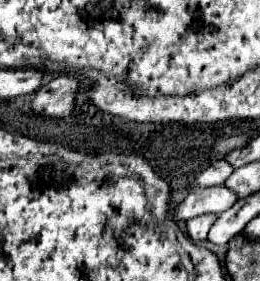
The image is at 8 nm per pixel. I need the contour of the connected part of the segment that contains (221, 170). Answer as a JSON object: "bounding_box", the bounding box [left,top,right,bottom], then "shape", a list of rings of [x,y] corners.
{"bounding_box":[197,158,233,186],"shape":[[[225,158],[223,160],[217,160],[215,164],[211,164],[207,170],[203,170],[199,176],[197,176],[197,184],[199,186],[219,186],[219,184],[225,184],[225,180],[227,180],[227,176],[231,176],[233,174],[233,168],[231,168],[231,164],[227,164],[225,162]]]}

